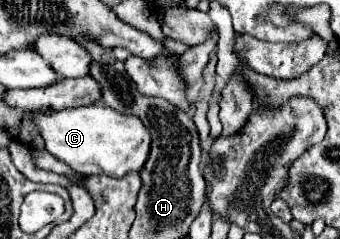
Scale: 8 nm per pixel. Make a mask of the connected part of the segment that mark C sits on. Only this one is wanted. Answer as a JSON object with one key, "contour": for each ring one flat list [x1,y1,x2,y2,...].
{"contour":[[104,104,34,114,32,122,44,140,46,152,62,160,82,176,106,174,122,178,128,170,138,172,148,158,150,138,146,126,138,118,120,114]]}

